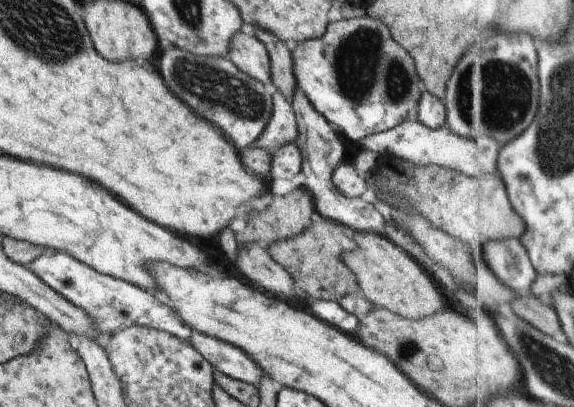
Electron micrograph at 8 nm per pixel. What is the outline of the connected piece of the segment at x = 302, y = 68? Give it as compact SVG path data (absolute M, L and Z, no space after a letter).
M367 16L329 22L319 38L300 41L289 52L293 62L293 78L311 108L318 112L334 130L351 142L360 142L369 134L386 131L401 121L413 117L421 90L417 88L418 74L411 56L391 40L387 28L379 20Z

